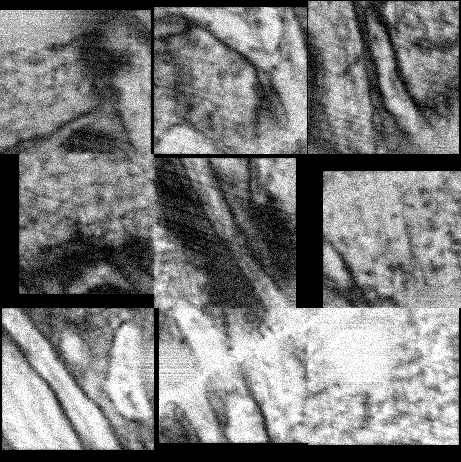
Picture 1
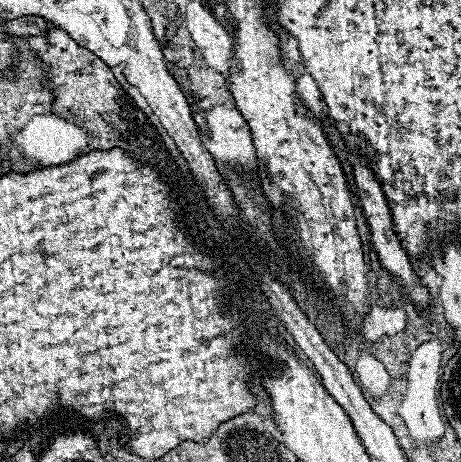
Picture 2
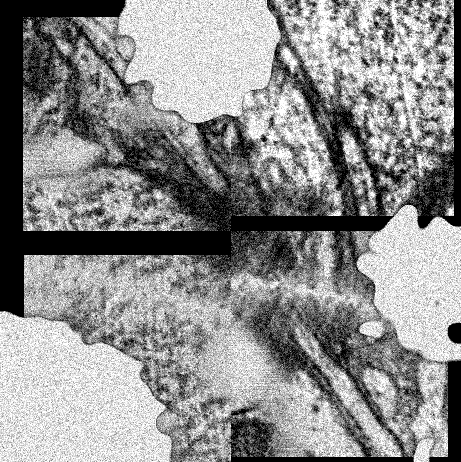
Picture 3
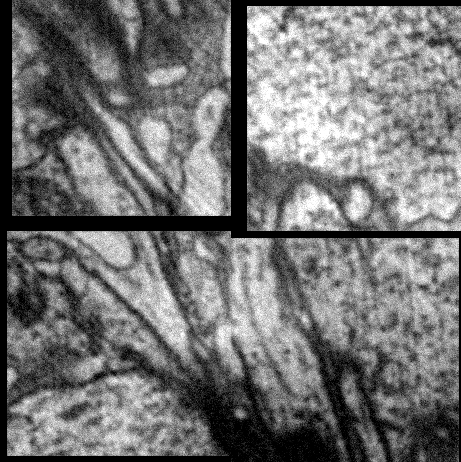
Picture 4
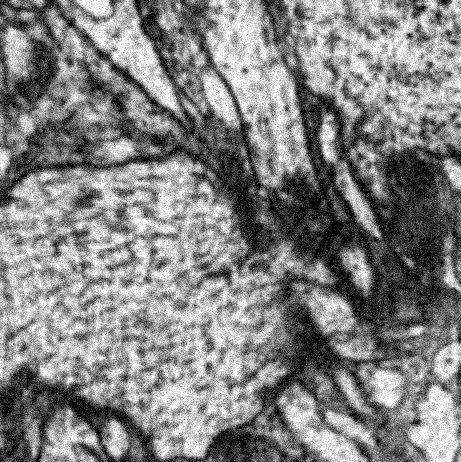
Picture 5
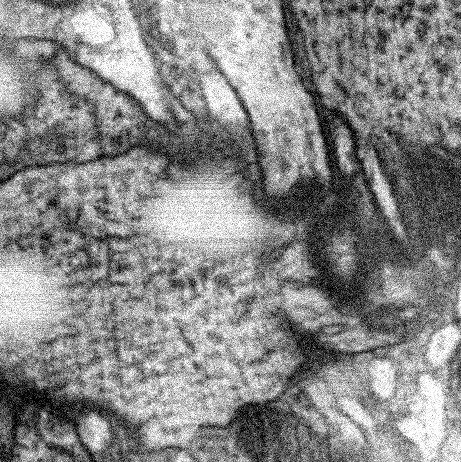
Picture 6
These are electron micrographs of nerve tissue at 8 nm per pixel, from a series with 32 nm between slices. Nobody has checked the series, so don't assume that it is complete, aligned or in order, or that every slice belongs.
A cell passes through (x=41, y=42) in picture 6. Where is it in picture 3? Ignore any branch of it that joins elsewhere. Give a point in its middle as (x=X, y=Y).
(x=56, y=27)

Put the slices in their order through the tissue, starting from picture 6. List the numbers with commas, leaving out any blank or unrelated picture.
6, 5, 4, 3, 2, 1

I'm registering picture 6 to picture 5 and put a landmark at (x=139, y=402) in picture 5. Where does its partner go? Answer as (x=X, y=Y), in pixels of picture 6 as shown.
(x=122, y=396)

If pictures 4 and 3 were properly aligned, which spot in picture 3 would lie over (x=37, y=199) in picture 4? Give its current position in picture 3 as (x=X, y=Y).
(x=260, y=440)

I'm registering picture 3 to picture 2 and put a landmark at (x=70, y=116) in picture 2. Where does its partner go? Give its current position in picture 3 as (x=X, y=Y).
(x=81, y=126)

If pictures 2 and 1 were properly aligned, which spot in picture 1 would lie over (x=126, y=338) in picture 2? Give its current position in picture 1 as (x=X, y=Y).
(x=150, y=167)

